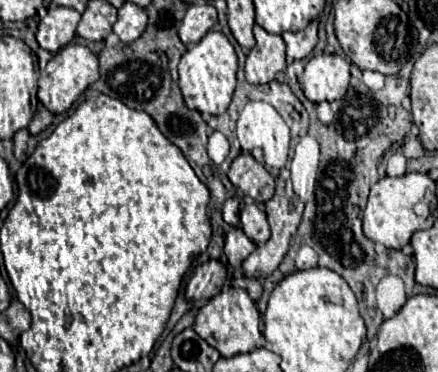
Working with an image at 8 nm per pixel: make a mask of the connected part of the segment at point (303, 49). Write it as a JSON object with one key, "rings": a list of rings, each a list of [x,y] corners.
{"rings":[[[312,21],[304,31],[300,33],[282,33],[282,39],[286,43],[286,55],[290,61],[304,59],[312,53],[318,42],[318,22]]]}

